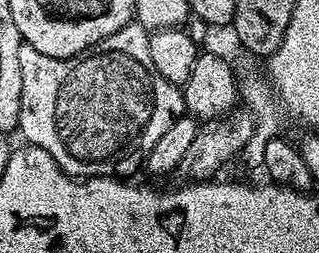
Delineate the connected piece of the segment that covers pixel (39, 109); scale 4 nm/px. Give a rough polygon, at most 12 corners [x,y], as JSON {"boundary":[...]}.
{"boundary":[[18,48],[19,133],[77,180],[145,165],[186,114],[166,80],[128,108],[82,60]]}

